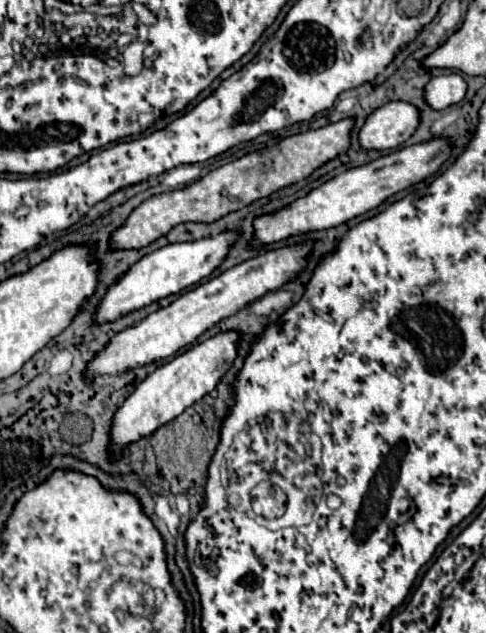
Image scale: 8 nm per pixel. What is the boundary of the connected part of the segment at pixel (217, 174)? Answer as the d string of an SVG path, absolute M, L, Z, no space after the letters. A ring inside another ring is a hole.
M341 119L337 123L329 123L321 129L305 131L299 135L291 135L283 139L273 149L253 151L237 161L231 161L219 169L213 169L203 179L187 185L185 189L167 191L143 201L127 219L123 227L119 227L111 235L111 249L141 249L163 237L171 227L187 221L213 223L227 213L239 211L245 205L269 197L271 193L289 187L297 181L307 179L315 169L345 153L351 147L351 129L355 119Z

